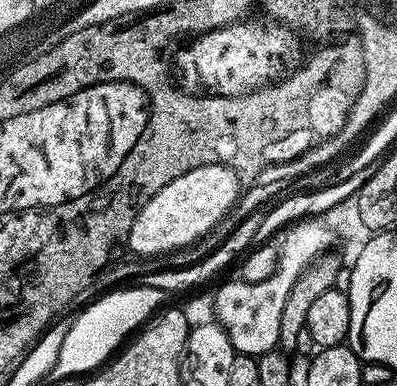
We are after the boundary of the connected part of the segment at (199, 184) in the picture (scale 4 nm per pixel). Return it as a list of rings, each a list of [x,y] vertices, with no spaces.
[[[222,164],[196,167],[172,179],[143,208],[137,210],[126,242],[129,252],[144,257],[140,255],[158,255],[192,242],[195,244],[220,225],[218,223],[229,211],[240,191],[240,184],[242,181],[239,174]]]

